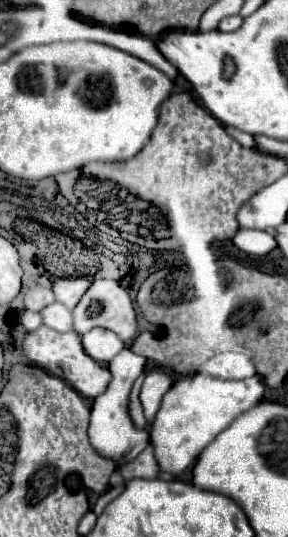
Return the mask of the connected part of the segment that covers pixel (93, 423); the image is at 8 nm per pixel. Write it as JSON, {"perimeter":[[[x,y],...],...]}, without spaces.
{"perimeter":[[[124,348],[118,356],[114,356],[108,364],[108,370],[112,374],[112,380],[106,388],[106,392],[102,396],[98,396],[94,400],[94,406],[92,406],[92,414],[90,414],[90,428],[88,428],[88,436],[90,436],[90,444],[102,454],[102,456],[108,456],[108,458],[114,458],[118,466],[126,464],[126,462],[132,462],[148,444],[148,432],[140,430],[140,428],[134,428],[136,424],[132,422],[130,418],[130,408],[128,408],[128,402],[130,402],[130,390],[132,390],[132,384],[134,380],[144,372],[144,364],[146,364],[146,358],[134,354],[130,348]]]}

